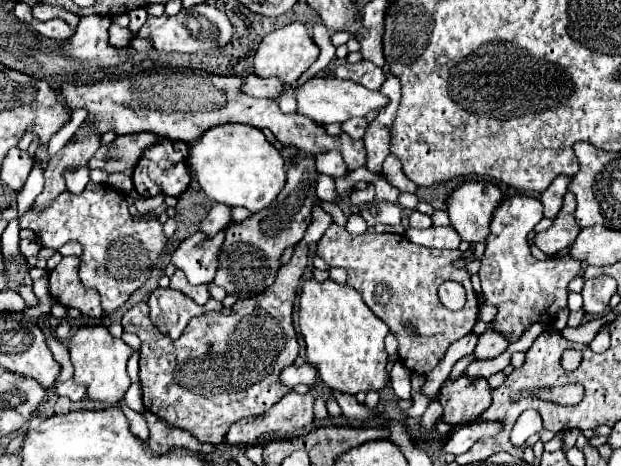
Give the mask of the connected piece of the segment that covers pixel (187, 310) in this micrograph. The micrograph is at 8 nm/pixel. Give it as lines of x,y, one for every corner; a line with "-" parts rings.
155,289
149,295
147,305
151,321
159,327
159,331
169,335
171,339
179,339
193,317
223,309
221,301
209,299
205,305
199,306
187,299
187,295
173,289

